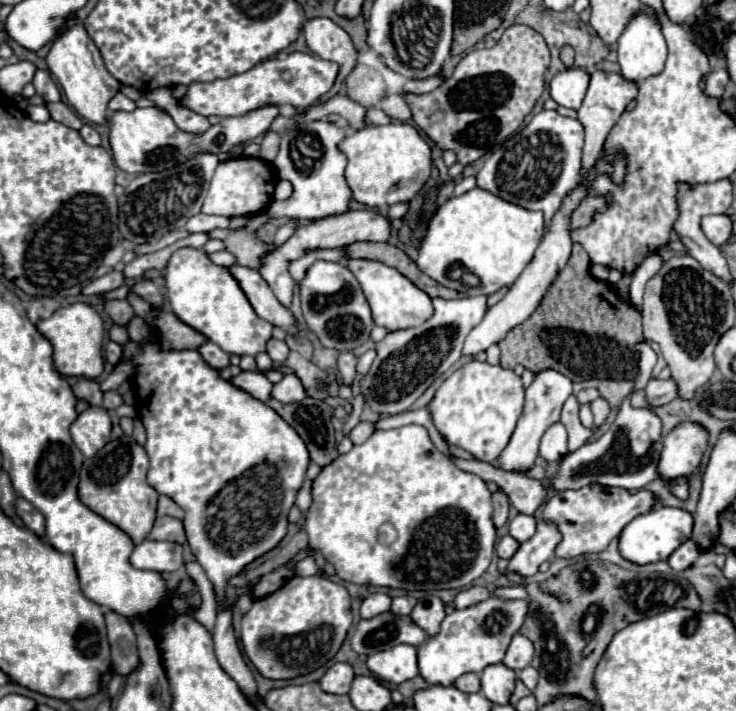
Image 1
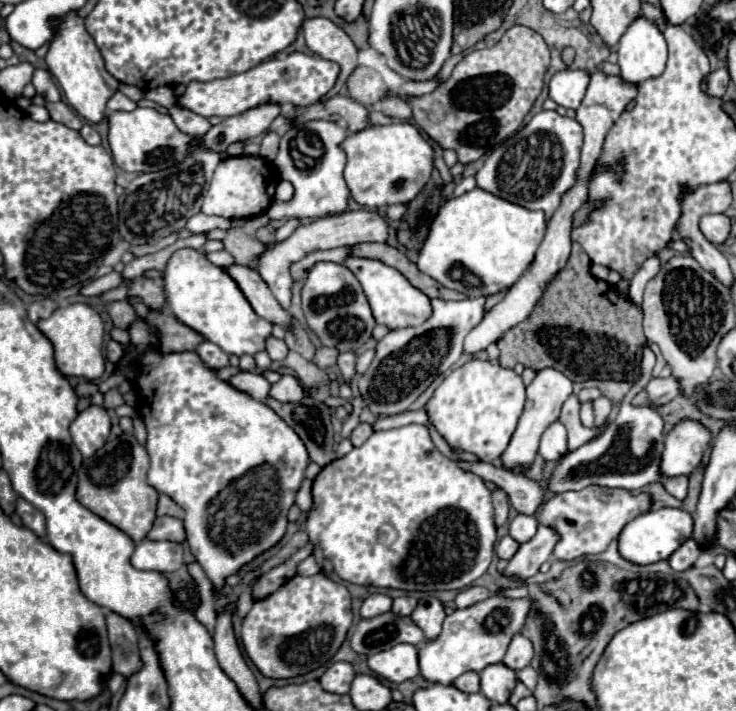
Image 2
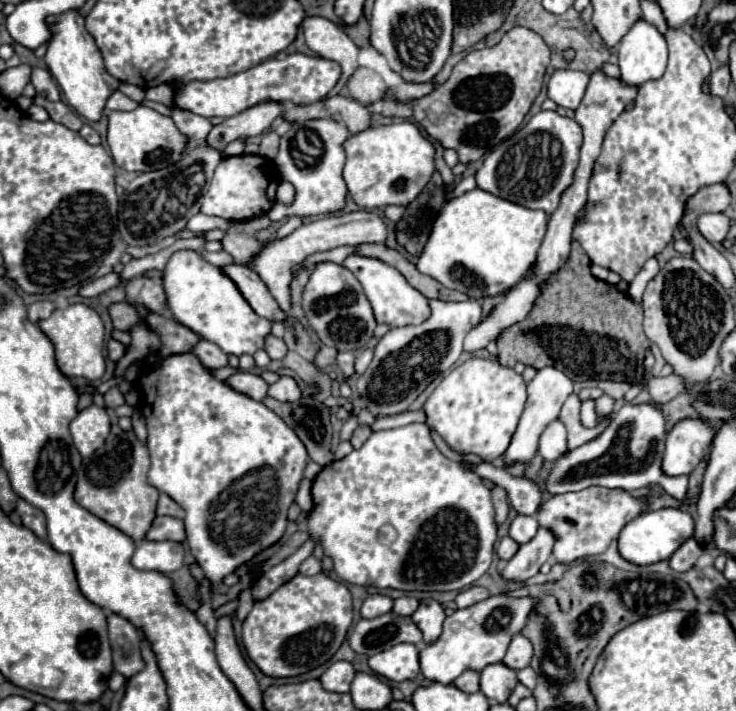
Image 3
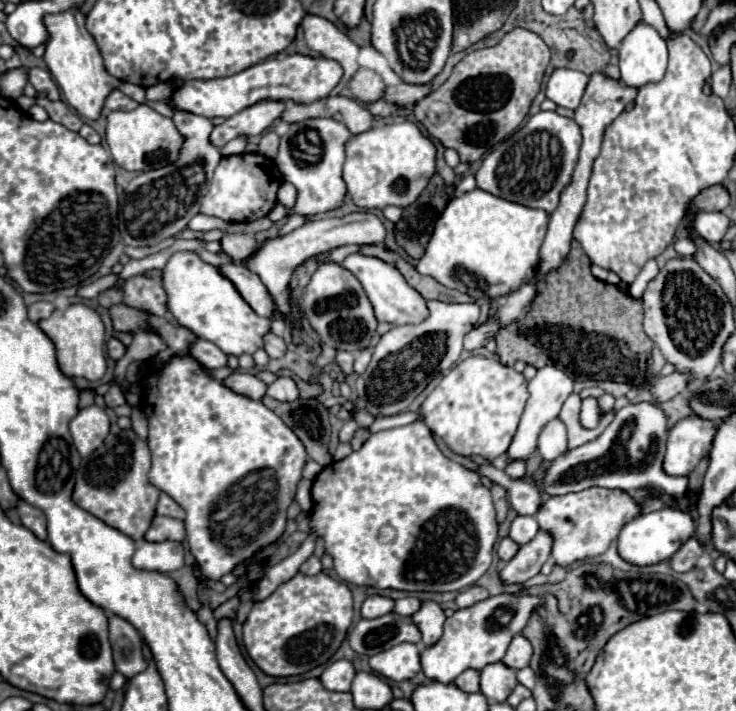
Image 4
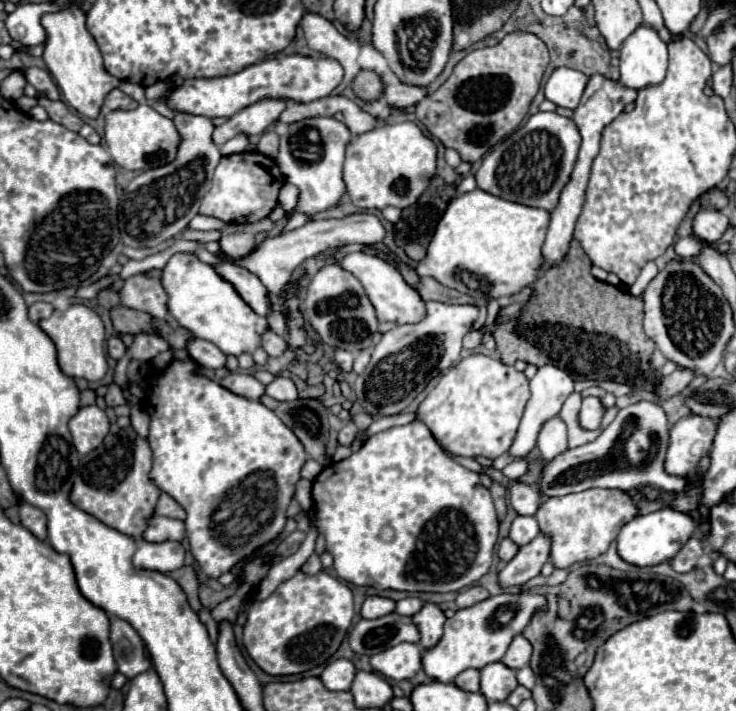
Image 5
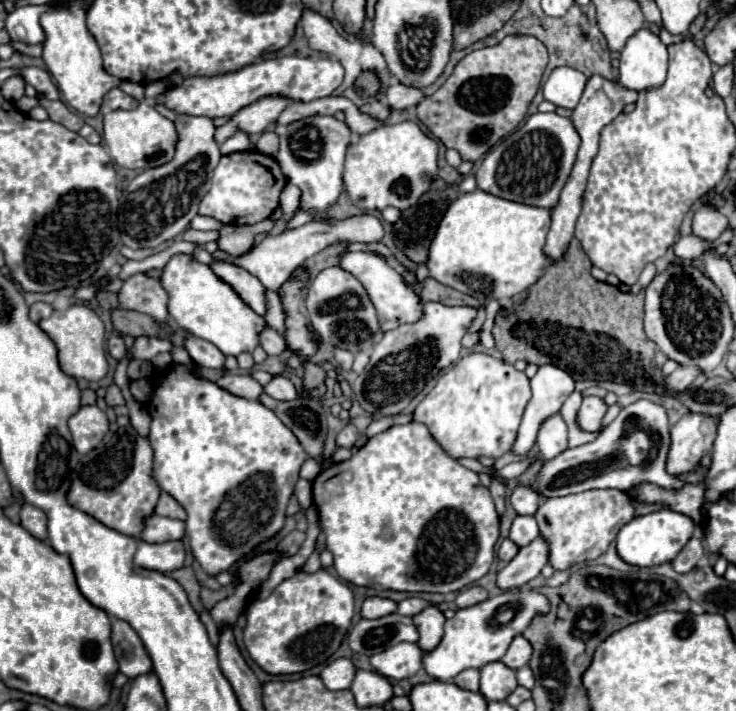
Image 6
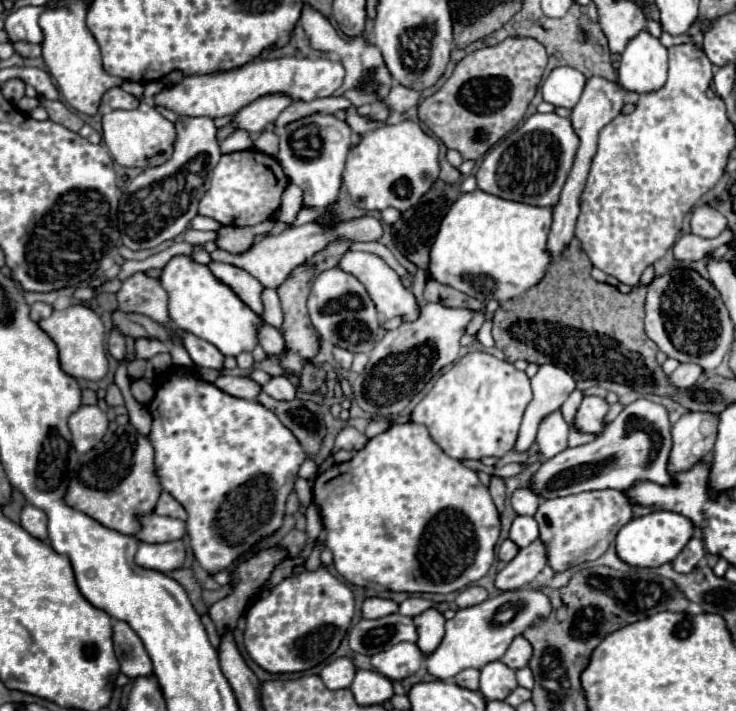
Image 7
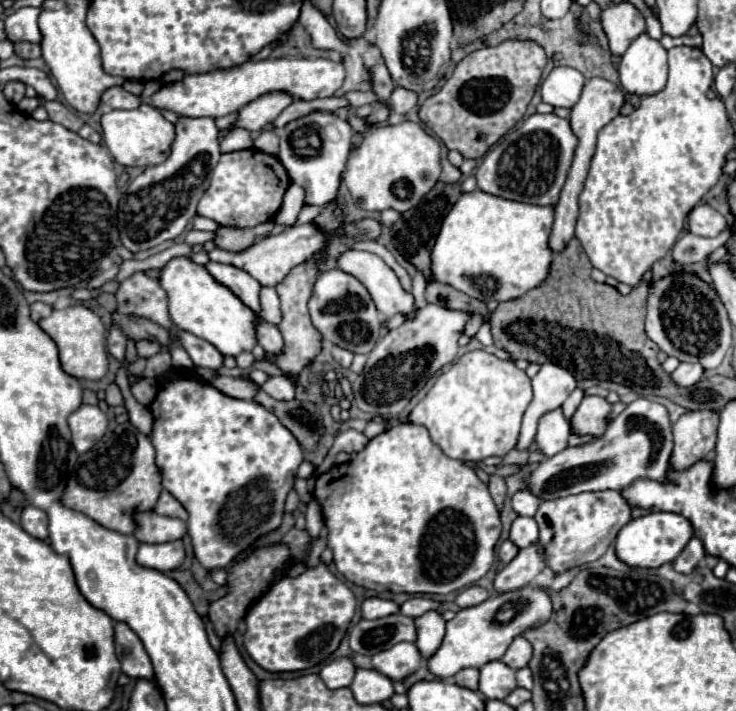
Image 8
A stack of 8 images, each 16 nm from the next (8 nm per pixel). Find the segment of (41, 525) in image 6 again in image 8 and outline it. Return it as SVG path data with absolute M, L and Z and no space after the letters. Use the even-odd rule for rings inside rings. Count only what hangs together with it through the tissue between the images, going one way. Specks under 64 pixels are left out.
M36 506L24 508L20 524L34 538L38 538L38 540L46 540L48 538L48 516L46 516L44 510L40 510Z

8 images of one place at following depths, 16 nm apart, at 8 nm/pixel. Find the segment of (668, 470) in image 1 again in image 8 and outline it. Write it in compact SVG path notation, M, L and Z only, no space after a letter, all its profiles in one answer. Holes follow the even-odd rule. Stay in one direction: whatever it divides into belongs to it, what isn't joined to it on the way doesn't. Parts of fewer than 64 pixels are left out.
M710 410L686 412L672 426L674 448L670 454L670 470L688 470L692 464L702 460L714 450L718 430L718 414Z

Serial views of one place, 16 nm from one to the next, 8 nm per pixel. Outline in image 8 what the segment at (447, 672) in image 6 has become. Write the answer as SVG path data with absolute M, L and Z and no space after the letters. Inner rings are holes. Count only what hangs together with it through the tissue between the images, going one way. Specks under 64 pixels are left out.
M524 586L512 592L492 596L482 604L456 612L456 616L446 622L446 636L440 648L426 660L426 666L436 678L448 680L464 668L480 668L492 660L500 660L518 634L546 622L550 614L552 602L548 594L540 588Z

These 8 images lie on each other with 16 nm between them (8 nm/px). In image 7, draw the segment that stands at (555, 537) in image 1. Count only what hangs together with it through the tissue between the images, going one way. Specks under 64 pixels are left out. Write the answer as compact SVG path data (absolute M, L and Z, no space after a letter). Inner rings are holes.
M538 538L520 552L498 572L496 588L514 590L534 580L546 566L546 544Z

